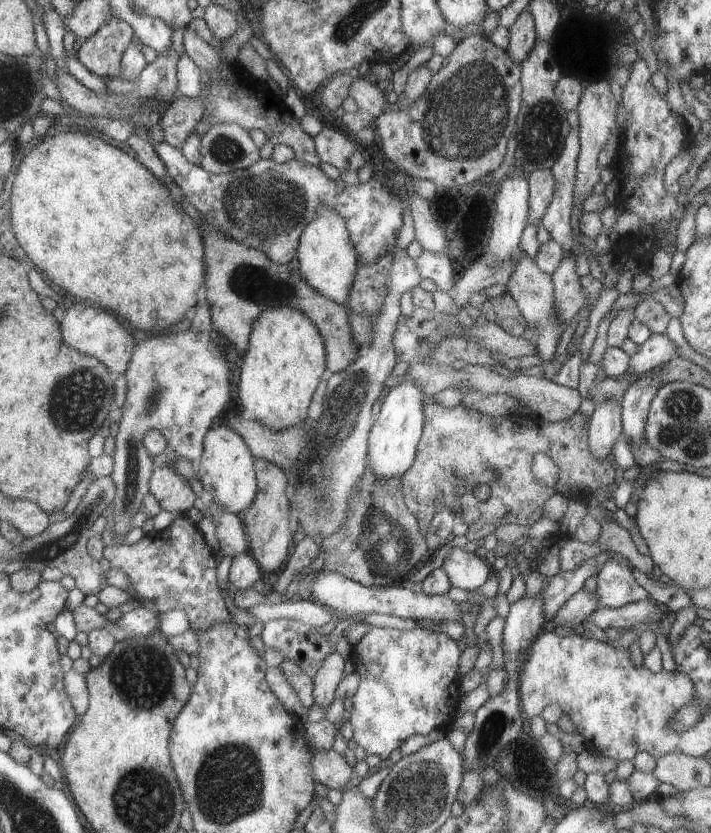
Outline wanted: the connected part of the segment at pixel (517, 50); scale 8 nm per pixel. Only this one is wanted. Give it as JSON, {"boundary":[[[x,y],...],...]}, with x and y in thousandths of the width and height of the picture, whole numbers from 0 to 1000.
{"boundary":[[[737,12],[726,22],[726,26],[717,31],[714,40],[717,41],[717,50],[712,62],[729,79],[733,79],[737,70],[745,65],[745,60],[751,60],[751,53],[755,49],[748,17],[743,12]]]}

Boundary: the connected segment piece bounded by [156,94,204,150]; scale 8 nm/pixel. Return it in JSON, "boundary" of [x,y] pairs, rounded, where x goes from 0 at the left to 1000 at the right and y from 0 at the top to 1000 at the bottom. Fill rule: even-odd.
{"boundary":[[[249,114],[236,133],[226,142],[219,142],[231,158],[232,170],[245,178],[256,179],[262,166],[277,154],[287,138],[287,120]]]}

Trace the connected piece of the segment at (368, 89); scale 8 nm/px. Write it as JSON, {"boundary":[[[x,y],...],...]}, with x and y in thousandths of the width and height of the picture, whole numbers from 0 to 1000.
{"boundary":[[[499,94],[489,108],[491,115],[504,125],[505,131],[518,134],[523,140],[532,140],[540,134],[549,134],[556,127],[550,126],[537,113],[530,100],[509,94]]]}

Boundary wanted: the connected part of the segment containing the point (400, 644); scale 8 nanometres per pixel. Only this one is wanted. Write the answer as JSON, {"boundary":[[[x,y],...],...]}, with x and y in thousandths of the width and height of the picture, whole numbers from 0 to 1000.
{"boundary":[[[520,754],[515,759],[515,762],[504,771],[498,773],[498,785],[494,786],[499,807],[506,813],[504,821],[504,828],[501,833],[492,834],[496,843],[496,848],[492,850],[488,857],[488,863],[498,874],[496,888],[501,894],[509,897],[518,905],[530,906],[537,912],[553,912],[563,899],[565,892],[579,882],[602,882],[608,876],[615,874],[634,874],[639,864],[643,862],[643,855],[651,846],[651,832],[648,831],[647,813],[644,812],[644,797],[648,788],[648,782],[644,778],[644,770],[636,768],[630,761],[624,759],[615,759],[610,755],[603,754],[582,754],[582,756],[558,756],[554,754]]]}

